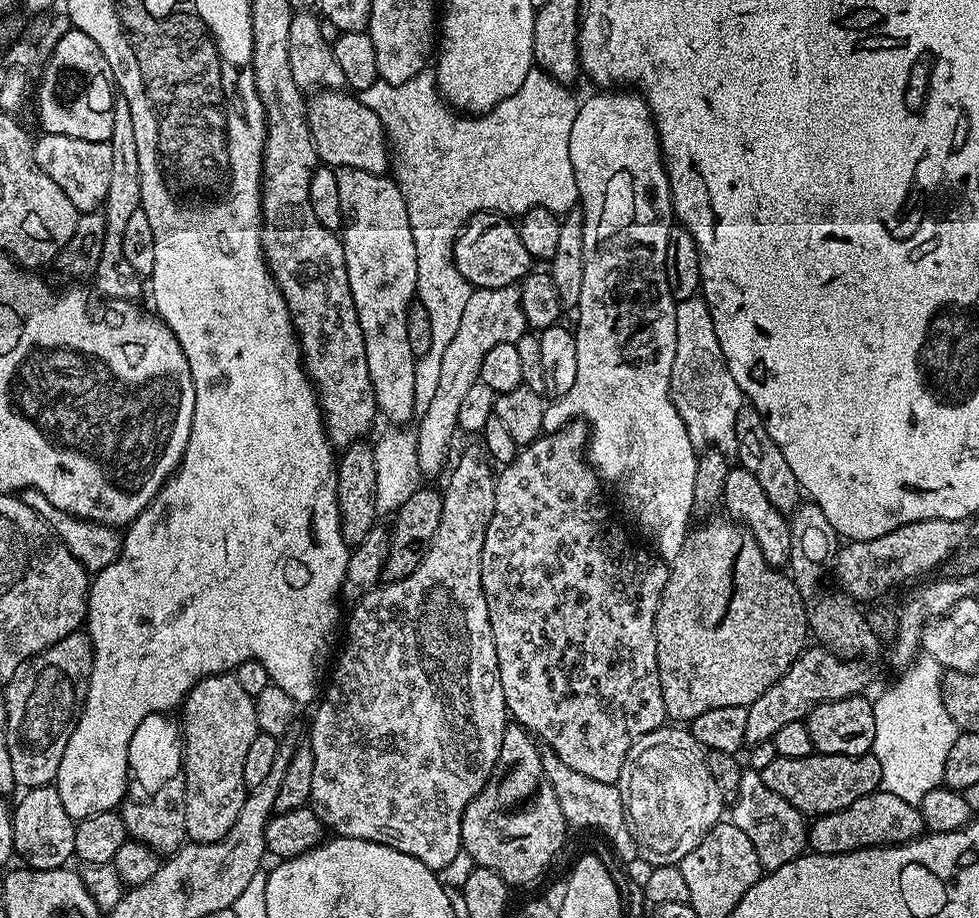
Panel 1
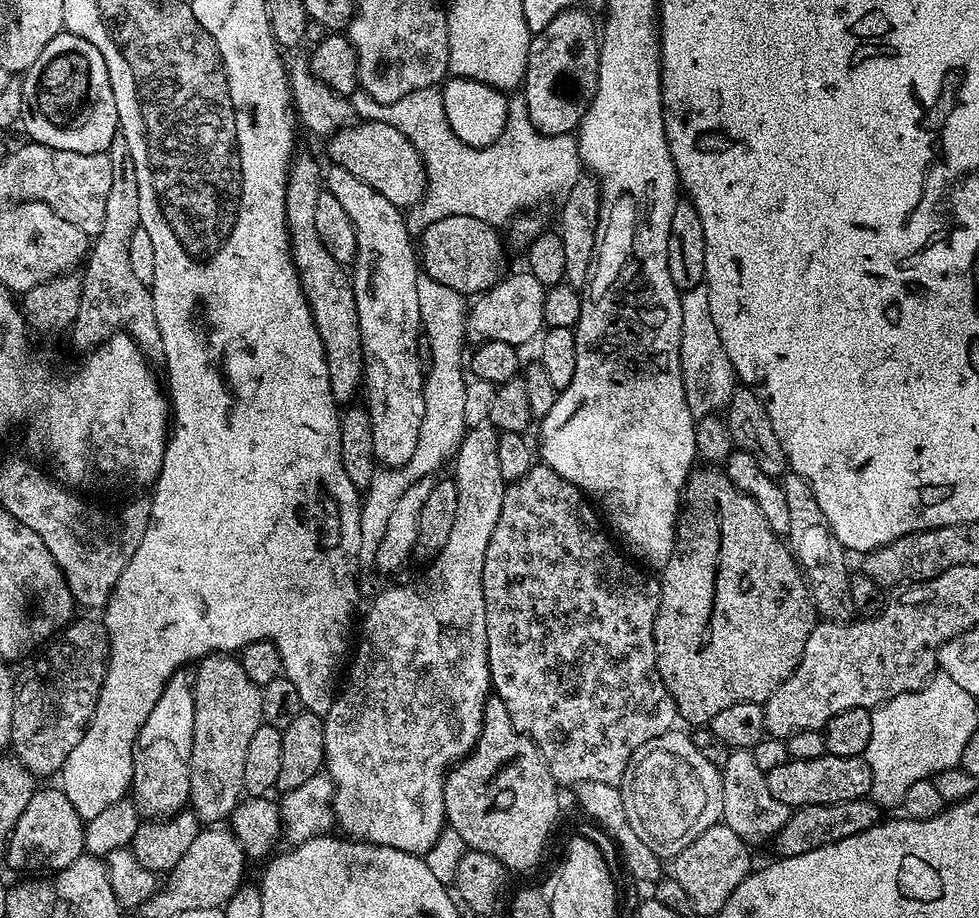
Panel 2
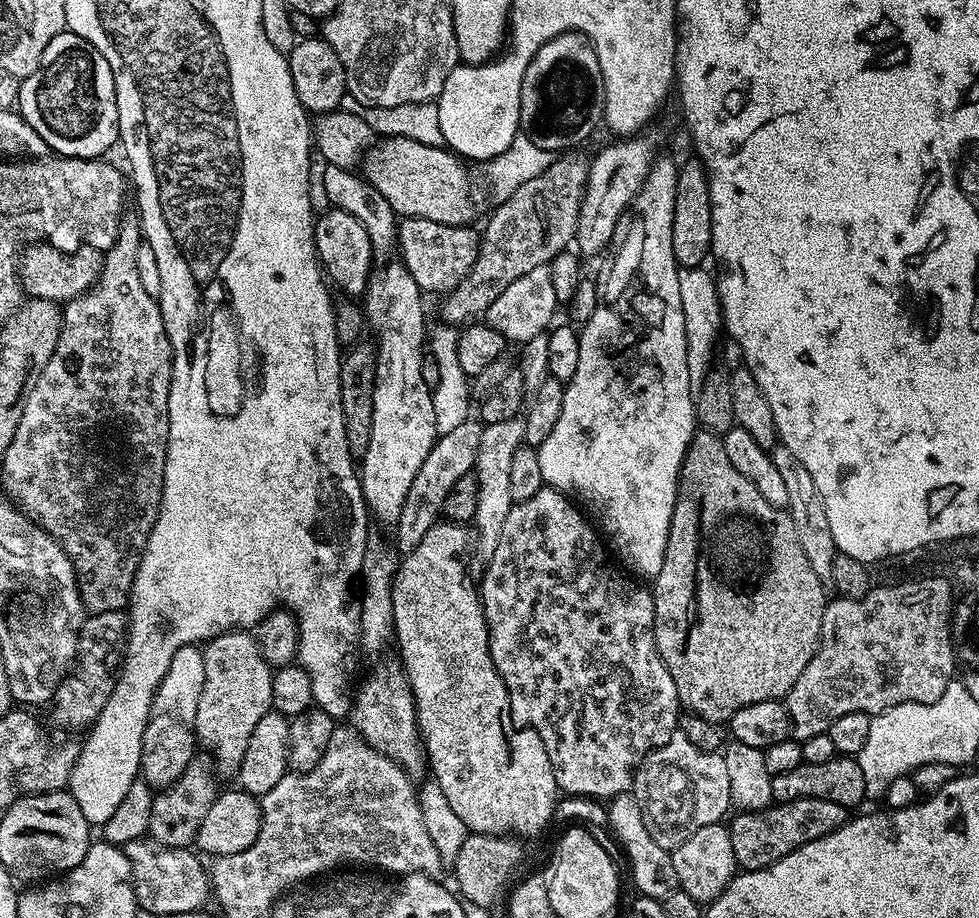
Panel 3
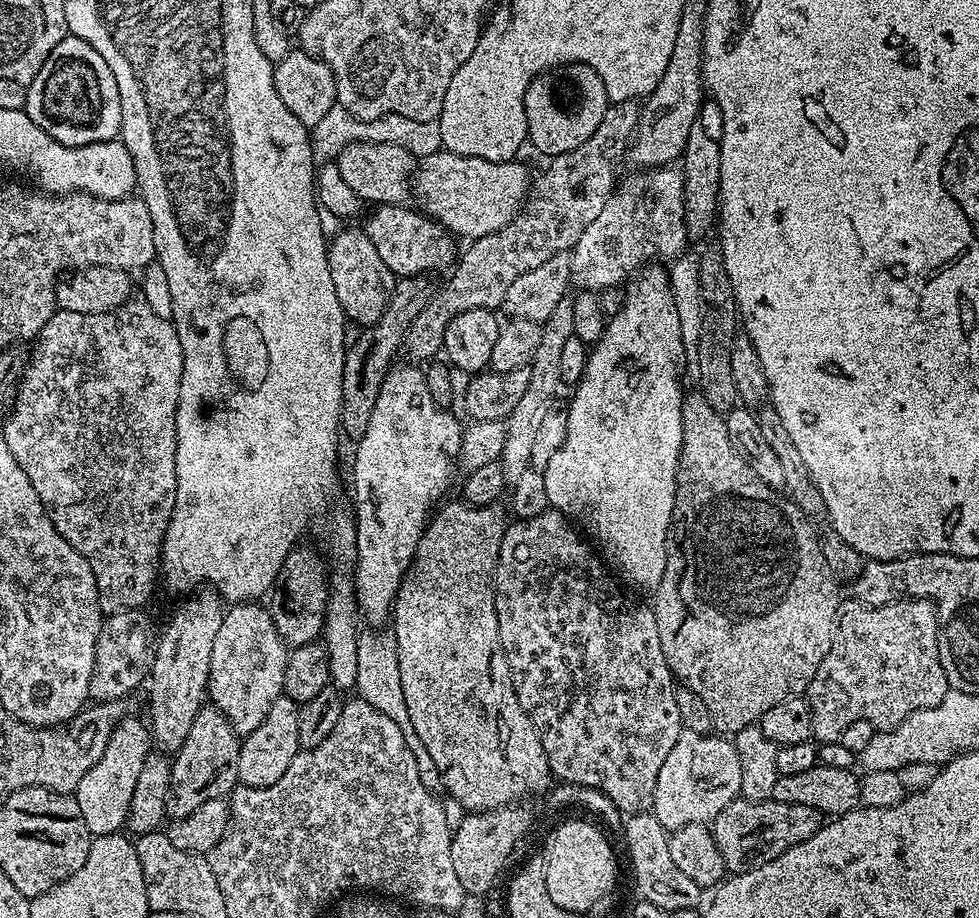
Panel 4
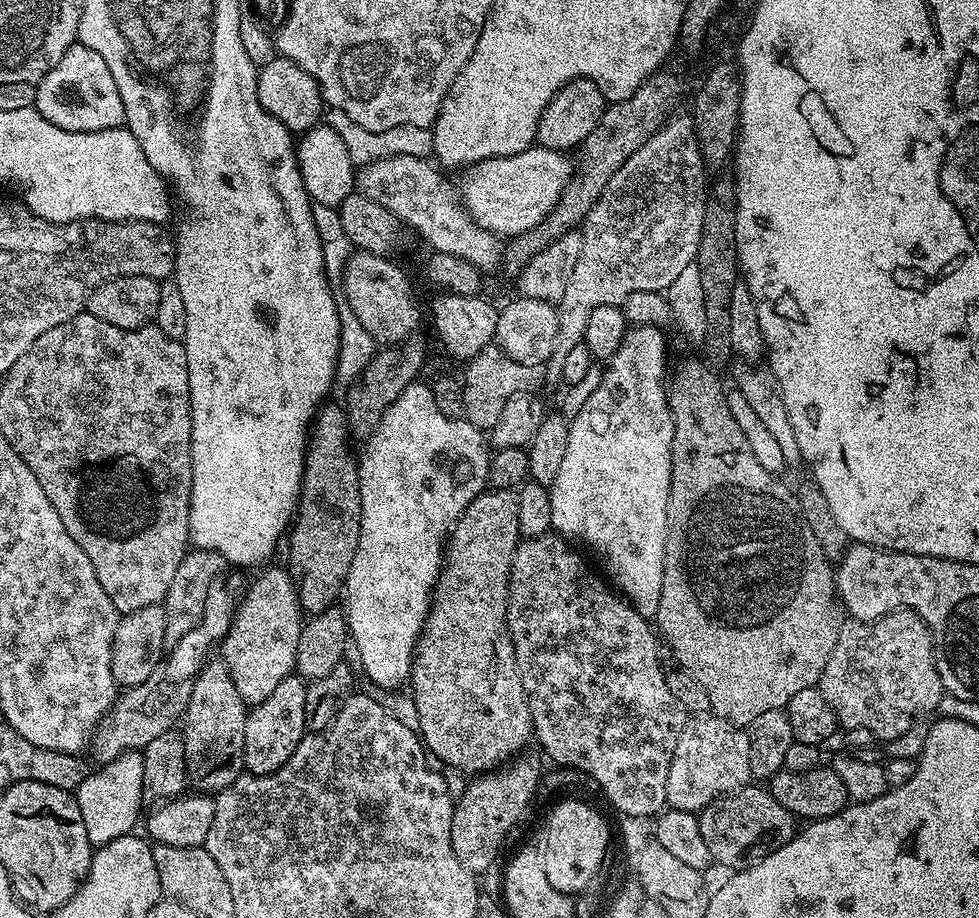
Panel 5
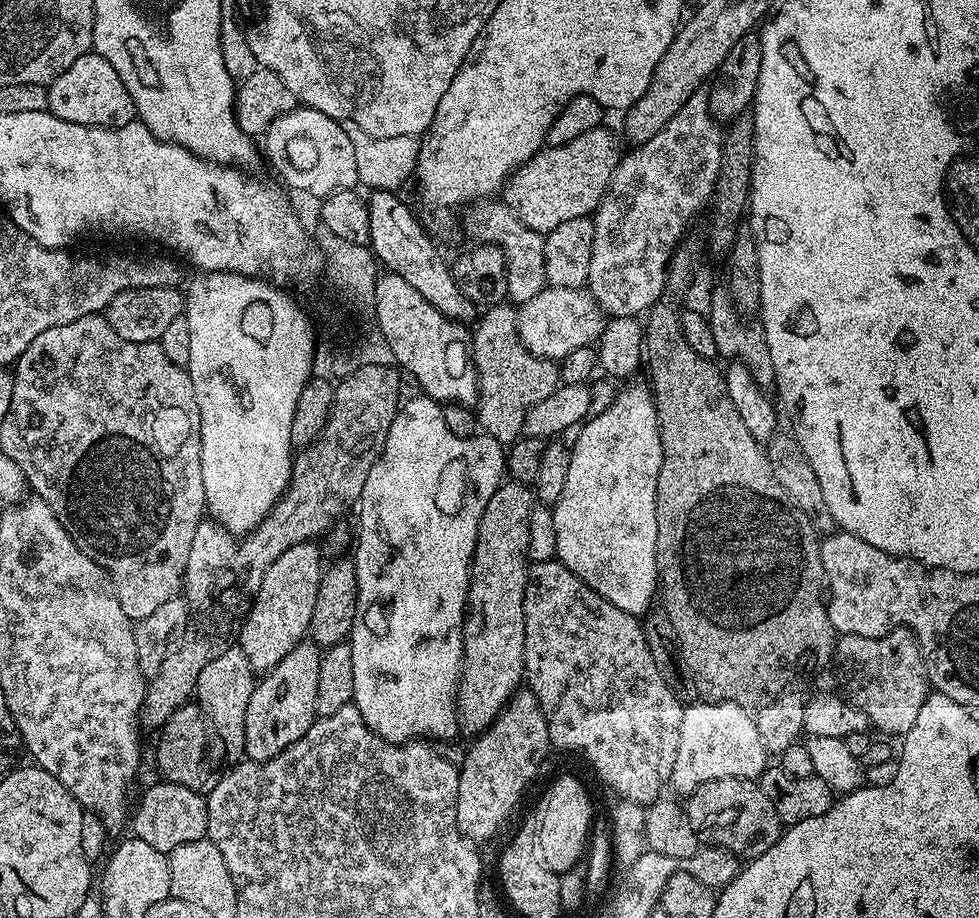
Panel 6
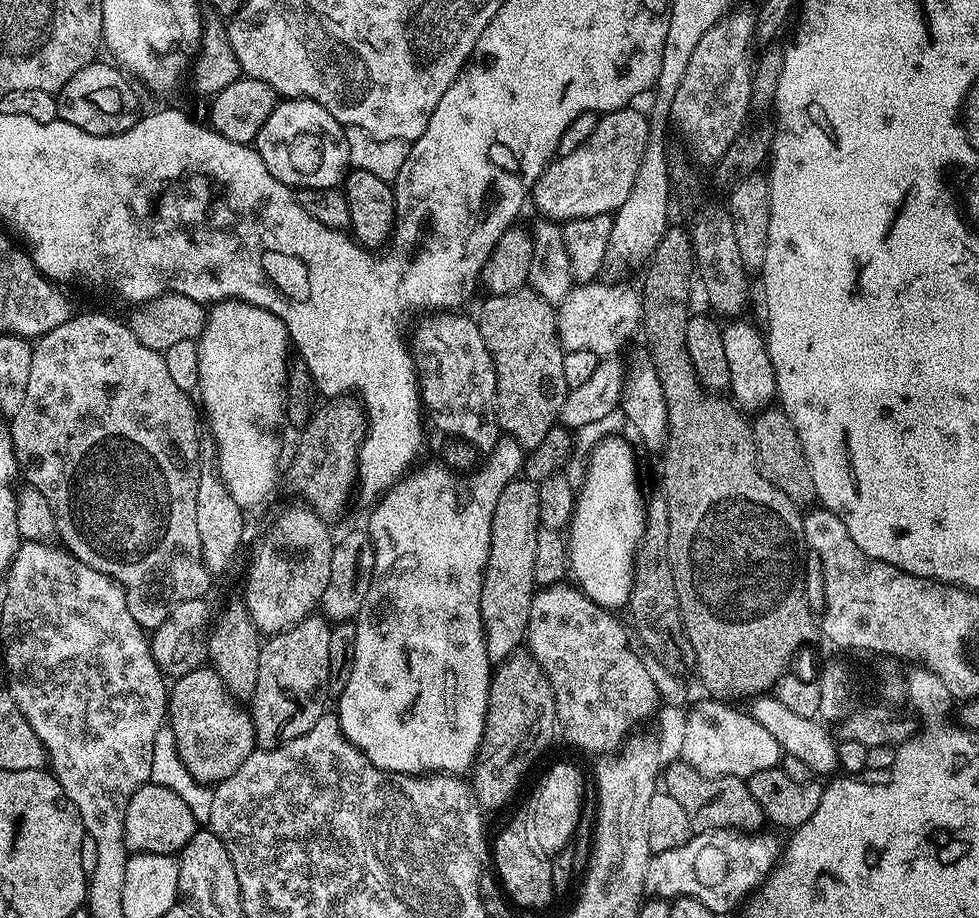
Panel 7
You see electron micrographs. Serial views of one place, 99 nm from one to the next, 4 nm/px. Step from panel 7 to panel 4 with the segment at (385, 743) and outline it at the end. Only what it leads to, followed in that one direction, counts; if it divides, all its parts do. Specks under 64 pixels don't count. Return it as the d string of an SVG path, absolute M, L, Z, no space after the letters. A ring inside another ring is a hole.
M412 362L403 363L389 367L382 390L378 390L378 402L374 402L374 414L370 414L370 426L366 426L366 434L355 445L356 457L352 460L350 496L356 517L356 603L359 611L363 615L365 612L376 626L389 619L400 583L418 550L424 527L433 515L434 505L441 499L439 496L452 480L452 459L455 461L460 455L462 424L451 416L451 411L434 404L426 386L425 369Z

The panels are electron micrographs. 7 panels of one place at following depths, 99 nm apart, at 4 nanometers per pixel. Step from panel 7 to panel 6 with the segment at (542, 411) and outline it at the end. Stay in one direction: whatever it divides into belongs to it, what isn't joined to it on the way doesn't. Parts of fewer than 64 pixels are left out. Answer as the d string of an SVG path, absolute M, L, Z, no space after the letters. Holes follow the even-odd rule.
M511 303L493 304L488 312L475 321L470 336L472 364L476 368L476 381L480 387L474 413L479 427L494 437L501 446L521 439L526 414L542 398L550 398L562 381L560 369L553 361L530 354L520 343L516 329L516 308Z

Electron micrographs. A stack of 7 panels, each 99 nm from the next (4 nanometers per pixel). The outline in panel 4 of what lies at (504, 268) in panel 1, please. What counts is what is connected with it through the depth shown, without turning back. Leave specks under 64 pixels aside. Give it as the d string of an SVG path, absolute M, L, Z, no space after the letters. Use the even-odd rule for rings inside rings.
M381 204L371 209L368 221L362 224L362 230L370 242L374 242L374 250L378 250L382 262L390 266L392 275L397 278L433 274L439 268L451 269L458 256L457 241L431 216L425 216L415 207L408 207L404 204Z

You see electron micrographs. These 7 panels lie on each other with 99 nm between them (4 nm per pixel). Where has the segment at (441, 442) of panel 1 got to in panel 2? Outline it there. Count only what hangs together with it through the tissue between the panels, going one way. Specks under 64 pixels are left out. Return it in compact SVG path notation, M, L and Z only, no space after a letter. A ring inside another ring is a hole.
M521 270L505 275L486 292L481 292L471 301L466 312L466 332L473 341L501 340L507 344L523 346L527 340L535 341L545 327L542 306L544 305L545 286L534 278L534 274Z

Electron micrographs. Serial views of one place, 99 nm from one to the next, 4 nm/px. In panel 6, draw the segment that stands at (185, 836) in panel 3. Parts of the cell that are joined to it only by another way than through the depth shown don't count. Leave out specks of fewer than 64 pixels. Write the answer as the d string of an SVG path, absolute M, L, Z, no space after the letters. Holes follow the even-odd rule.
M230 646L202 674L198 674L195 703L204 718L207 727L224 743L224 752L232 759L239 761L244 756L244 731L246 730L246 706L250 706L250 694L254 687L254 673L244 651L238 646Z

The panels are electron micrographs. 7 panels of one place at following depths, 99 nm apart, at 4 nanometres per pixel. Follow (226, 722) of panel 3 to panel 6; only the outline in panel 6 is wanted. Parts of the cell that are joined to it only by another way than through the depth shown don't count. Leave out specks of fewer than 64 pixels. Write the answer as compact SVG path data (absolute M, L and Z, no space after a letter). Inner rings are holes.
M312 542L295 544L290 546L290 550L278 554L270 570L266 570L262 586L258 586L252 609L240 625L238 633L238 647L246 654L253 673L269 672L309 635L308 627L310 618L314 618L314 606L322 575L320 552L314 545Z

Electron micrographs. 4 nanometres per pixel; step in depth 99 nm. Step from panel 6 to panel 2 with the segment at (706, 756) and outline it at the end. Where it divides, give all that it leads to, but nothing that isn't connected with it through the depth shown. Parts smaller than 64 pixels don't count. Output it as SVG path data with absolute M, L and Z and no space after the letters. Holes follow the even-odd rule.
M673 730L654 738L646 747L634 750L618 787L630 830L661 858L675 858L694 838L721 823L721 769L715 768L694 746L691 735Z

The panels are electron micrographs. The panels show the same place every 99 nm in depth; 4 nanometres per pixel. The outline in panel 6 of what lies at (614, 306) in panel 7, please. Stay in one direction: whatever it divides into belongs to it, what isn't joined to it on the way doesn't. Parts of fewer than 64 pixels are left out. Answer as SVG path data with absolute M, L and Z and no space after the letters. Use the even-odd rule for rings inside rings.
M545 286L530 302L519 305L516 308L516 329L520 335L520 343L526 351L535 356L541 356L553 362L559 362L566 358L566 354L579 348L595 345L599 341L606 323L606 313L596 299L587 290L579 288L554 288Z

